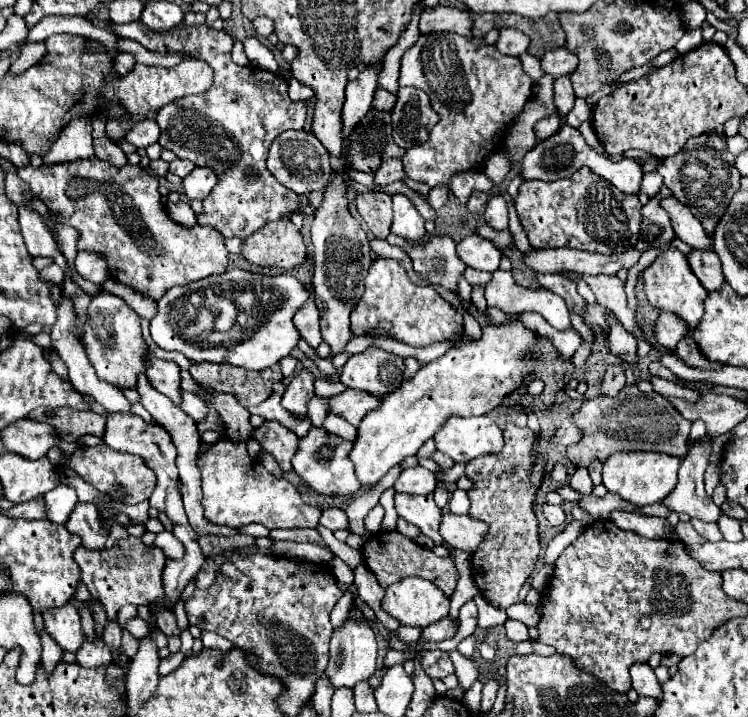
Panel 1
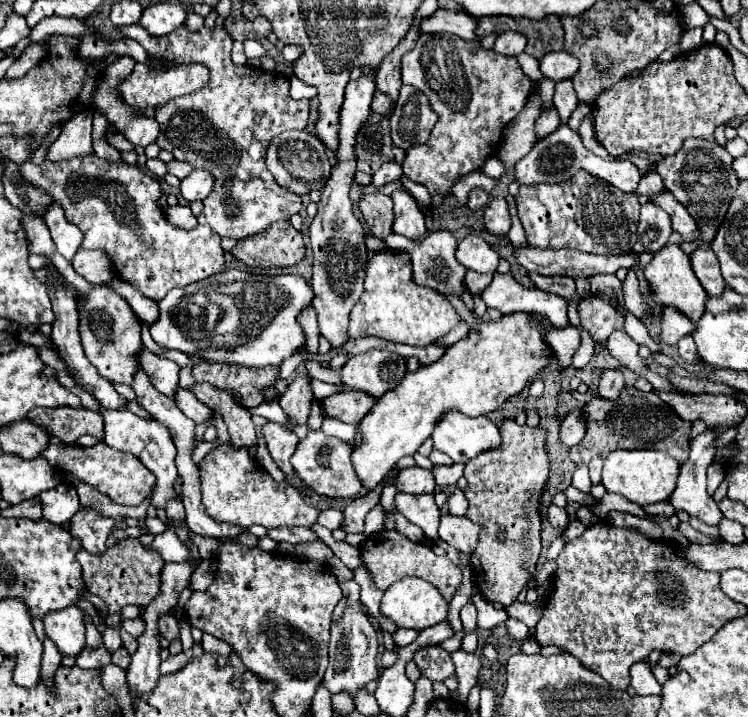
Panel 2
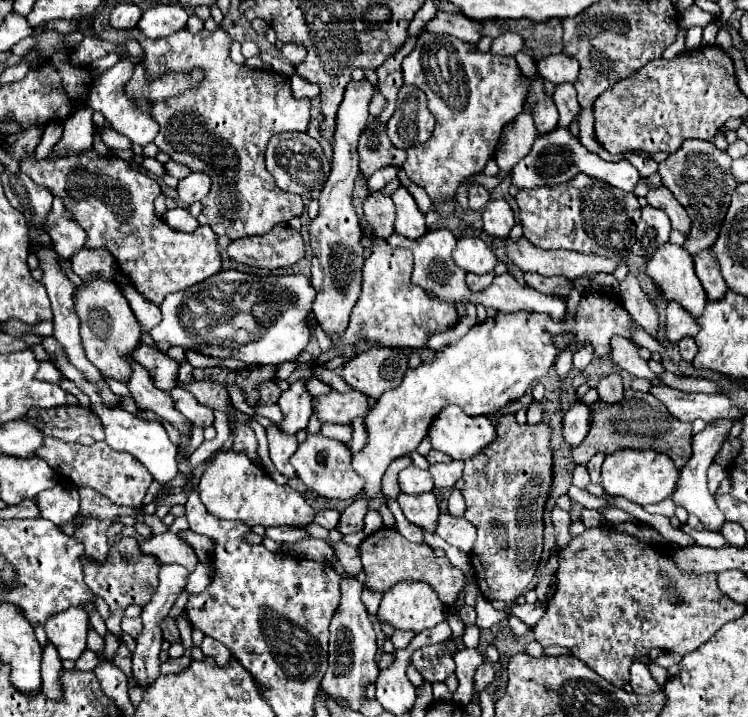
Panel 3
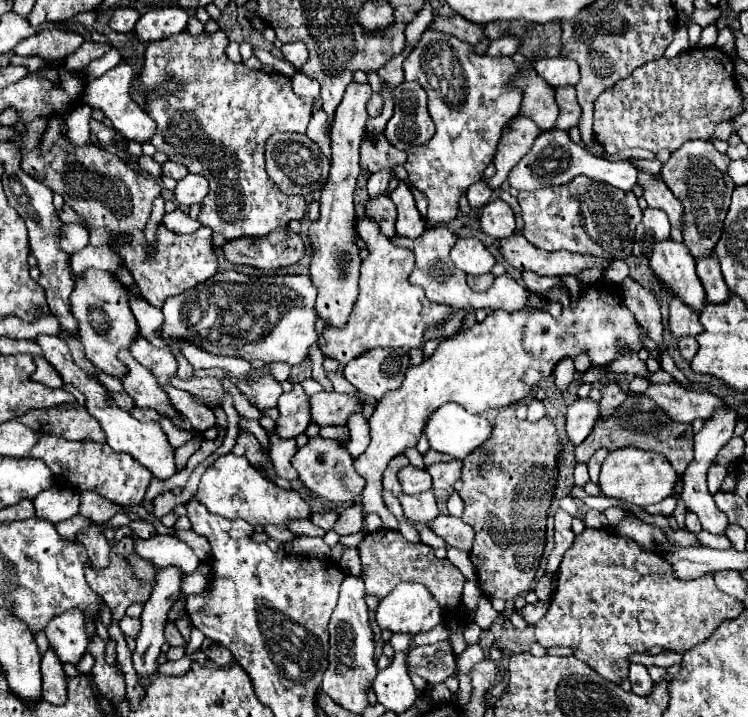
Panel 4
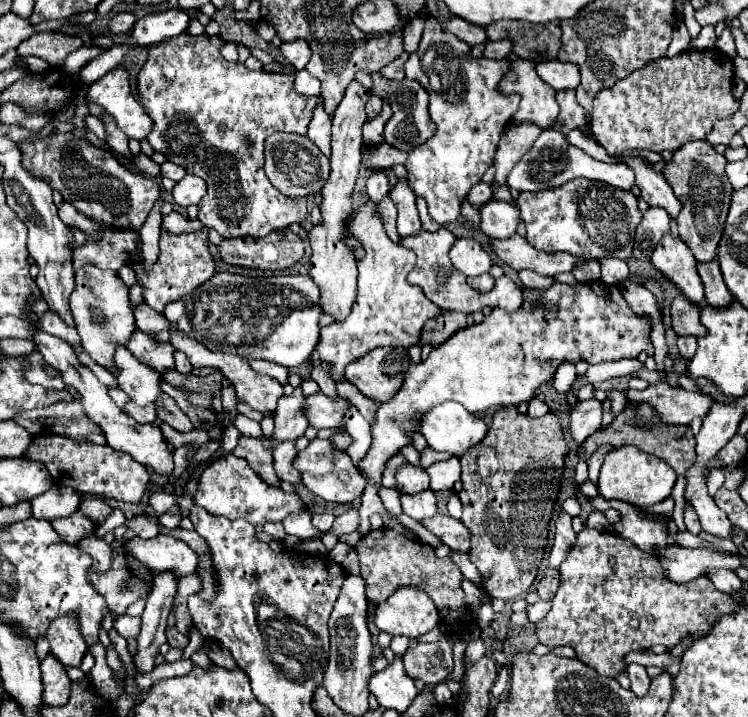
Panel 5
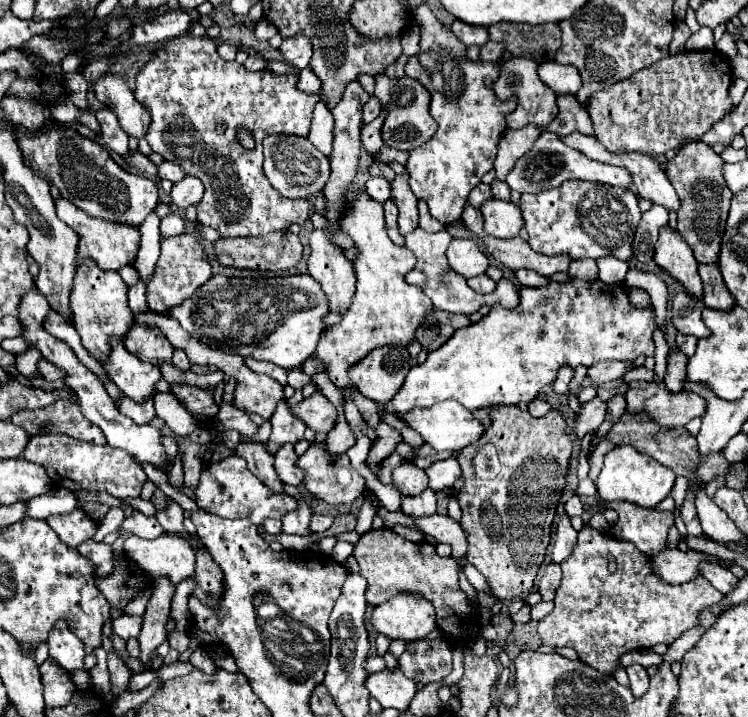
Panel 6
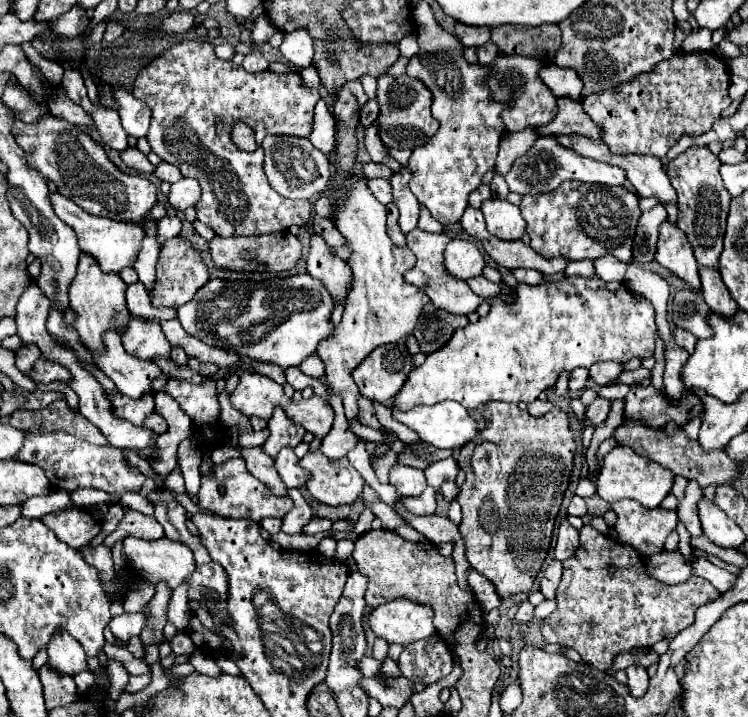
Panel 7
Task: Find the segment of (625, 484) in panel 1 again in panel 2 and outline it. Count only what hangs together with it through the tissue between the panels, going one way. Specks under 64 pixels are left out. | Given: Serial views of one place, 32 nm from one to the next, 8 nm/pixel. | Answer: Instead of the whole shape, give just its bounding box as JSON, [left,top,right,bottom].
[602,450,678,506]

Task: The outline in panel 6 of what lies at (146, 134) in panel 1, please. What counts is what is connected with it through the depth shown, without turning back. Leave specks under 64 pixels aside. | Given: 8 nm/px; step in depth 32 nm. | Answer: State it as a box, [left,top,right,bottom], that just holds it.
[94,74,150,138]

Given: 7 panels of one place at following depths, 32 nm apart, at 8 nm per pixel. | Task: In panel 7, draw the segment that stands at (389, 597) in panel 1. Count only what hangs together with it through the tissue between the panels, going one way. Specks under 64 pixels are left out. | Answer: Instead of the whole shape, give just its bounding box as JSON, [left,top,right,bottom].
[368,598,436,646]

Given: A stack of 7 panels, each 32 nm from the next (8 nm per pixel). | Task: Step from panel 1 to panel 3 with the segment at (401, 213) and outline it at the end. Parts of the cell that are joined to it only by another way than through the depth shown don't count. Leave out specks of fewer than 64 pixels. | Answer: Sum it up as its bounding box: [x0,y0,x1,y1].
[390,186,426,240]

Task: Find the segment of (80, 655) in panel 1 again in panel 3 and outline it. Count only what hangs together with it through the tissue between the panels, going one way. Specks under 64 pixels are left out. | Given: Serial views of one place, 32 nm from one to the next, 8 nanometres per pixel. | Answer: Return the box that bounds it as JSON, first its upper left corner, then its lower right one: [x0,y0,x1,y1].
[76,650,100,670]

